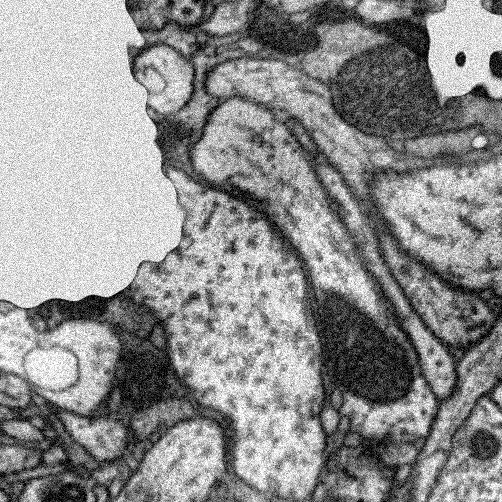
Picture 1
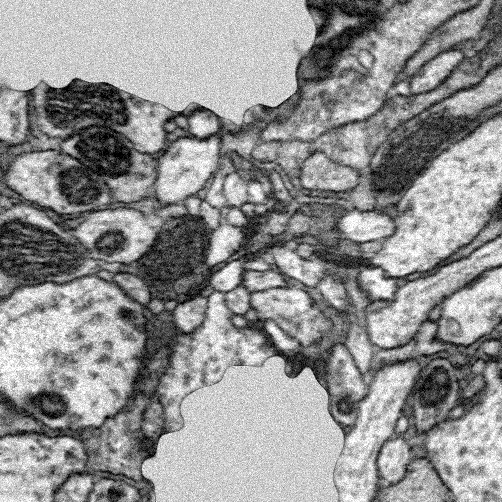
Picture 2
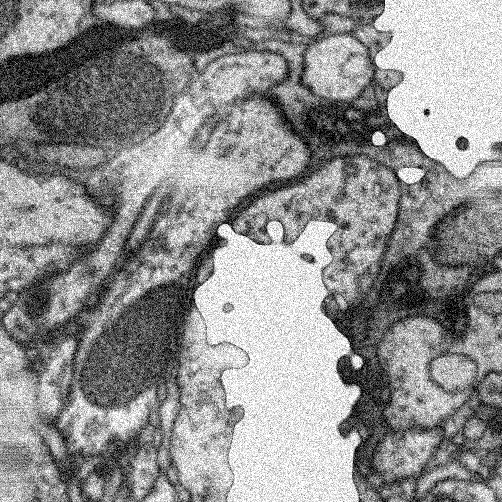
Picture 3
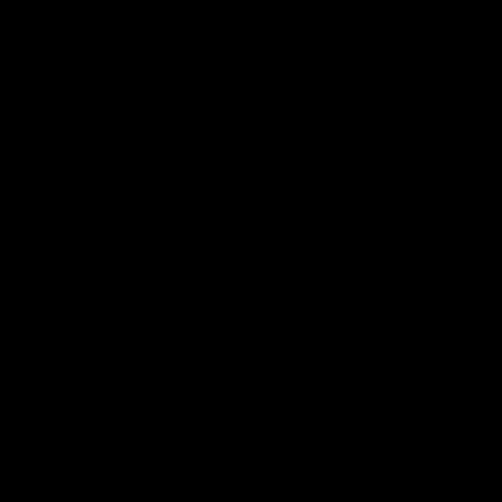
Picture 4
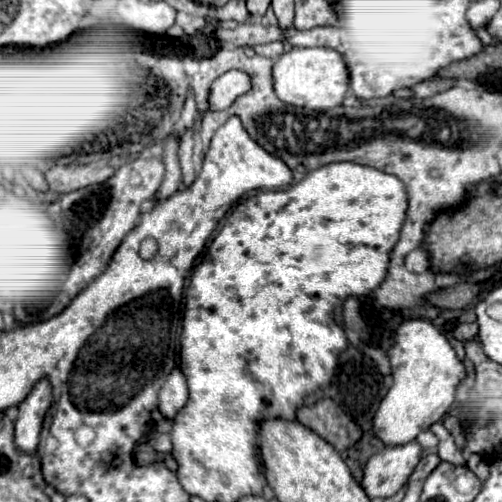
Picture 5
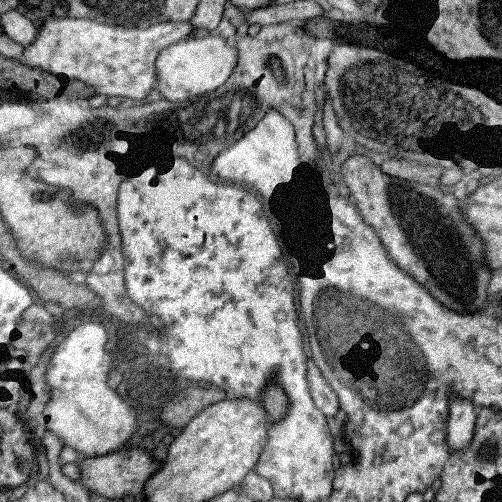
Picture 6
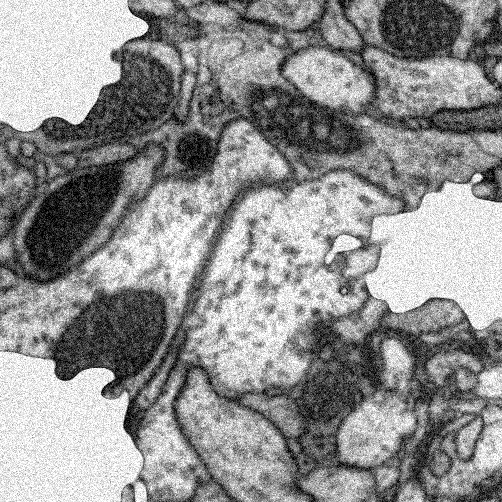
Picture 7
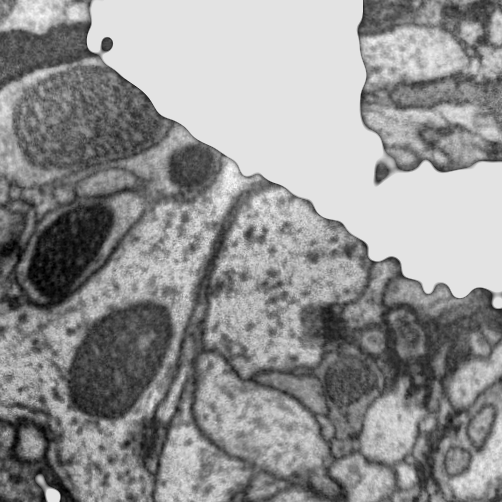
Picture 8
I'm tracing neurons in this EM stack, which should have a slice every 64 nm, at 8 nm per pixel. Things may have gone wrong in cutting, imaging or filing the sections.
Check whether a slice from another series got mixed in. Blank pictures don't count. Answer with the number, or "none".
2

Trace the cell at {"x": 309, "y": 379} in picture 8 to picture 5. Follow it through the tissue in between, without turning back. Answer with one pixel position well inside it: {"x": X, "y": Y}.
{"x": 336, "y": 427}

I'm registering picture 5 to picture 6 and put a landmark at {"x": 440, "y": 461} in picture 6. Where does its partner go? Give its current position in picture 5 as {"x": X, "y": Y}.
{"x": 41, "y": 471}

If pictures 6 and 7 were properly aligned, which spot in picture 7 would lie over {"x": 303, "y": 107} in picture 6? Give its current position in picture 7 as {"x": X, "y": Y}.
{"x": 209, "y": 103}

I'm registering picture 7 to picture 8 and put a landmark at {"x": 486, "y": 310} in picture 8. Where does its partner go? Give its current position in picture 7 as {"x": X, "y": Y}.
{"x": 475, "y": 347}

